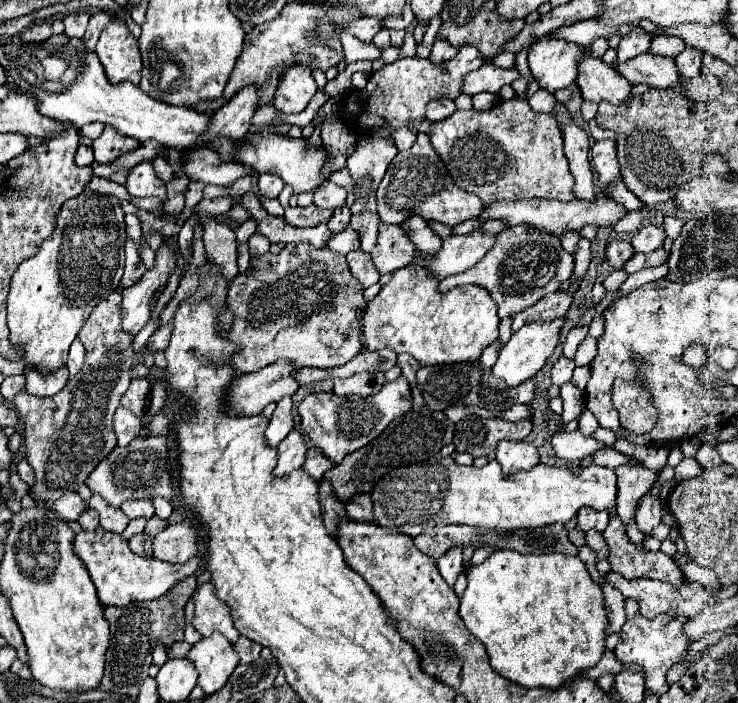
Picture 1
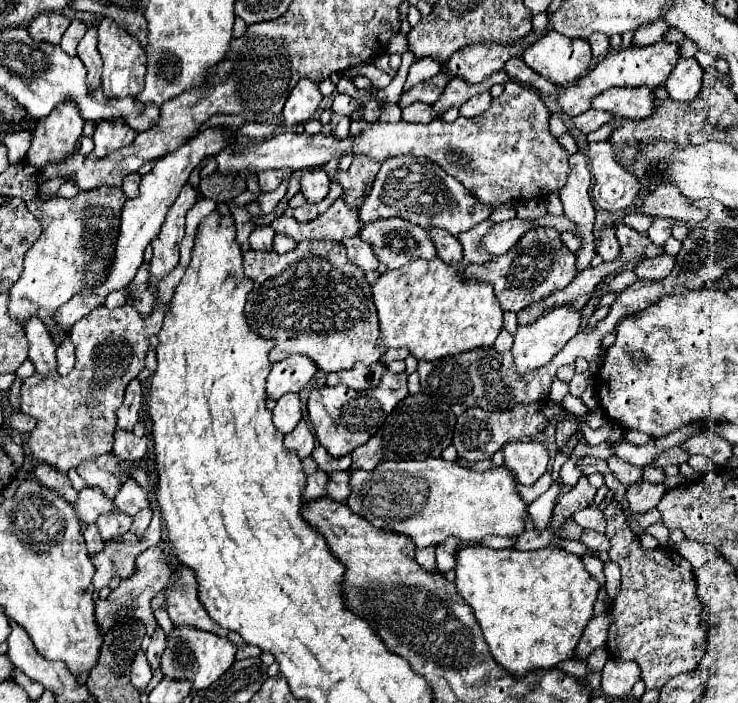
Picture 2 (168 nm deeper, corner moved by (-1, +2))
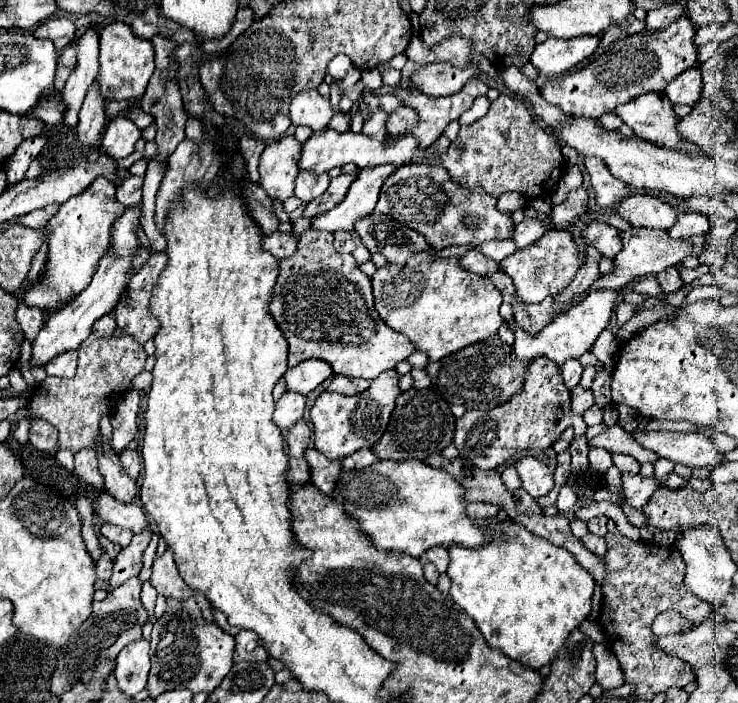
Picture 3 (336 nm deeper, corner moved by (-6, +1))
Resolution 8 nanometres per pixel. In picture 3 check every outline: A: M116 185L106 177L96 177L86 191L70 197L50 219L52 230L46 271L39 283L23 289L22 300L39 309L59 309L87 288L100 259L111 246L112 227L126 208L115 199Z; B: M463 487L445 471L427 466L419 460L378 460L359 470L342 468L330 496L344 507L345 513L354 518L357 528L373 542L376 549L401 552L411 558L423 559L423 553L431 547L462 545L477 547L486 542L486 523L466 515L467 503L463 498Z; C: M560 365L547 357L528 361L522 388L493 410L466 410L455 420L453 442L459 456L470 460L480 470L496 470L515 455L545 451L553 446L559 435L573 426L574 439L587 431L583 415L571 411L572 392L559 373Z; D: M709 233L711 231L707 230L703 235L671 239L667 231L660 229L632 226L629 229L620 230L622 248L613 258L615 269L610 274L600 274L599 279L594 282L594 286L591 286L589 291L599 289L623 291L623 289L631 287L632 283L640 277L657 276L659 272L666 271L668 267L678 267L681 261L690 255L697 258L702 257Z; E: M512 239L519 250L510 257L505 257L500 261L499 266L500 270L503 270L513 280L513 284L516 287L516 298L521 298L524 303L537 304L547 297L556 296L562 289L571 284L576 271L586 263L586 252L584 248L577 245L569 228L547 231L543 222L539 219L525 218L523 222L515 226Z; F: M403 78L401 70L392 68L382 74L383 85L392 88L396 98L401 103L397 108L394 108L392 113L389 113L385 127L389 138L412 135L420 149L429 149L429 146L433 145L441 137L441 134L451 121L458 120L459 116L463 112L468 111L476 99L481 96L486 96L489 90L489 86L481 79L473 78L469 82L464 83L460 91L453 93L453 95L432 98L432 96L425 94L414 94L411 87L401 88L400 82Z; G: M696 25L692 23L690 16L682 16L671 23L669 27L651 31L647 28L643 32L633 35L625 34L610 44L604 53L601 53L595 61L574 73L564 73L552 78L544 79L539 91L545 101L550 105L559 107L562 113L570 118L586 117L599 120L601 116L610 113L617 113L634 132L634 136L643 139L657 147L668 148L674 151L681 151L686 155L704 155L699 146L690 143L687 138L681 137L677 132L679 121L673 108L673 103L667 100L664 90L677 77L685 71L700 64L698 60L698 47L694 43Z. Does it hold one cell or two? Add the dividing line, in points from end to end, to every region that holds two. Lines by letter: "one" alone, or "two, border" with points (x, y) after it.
A: one
B: one
C: one
D: one
E: two, border (547, 231), (527, 246), (519, 249)
F: two, border (401, 104), (409, 107), (414, 112), (416, 120), (415, 124), (409, 127), (403, 134)
G: two, border (663, 92), (646, 92), (634, 97), (629, 102), (622, 103), (614, 111)

